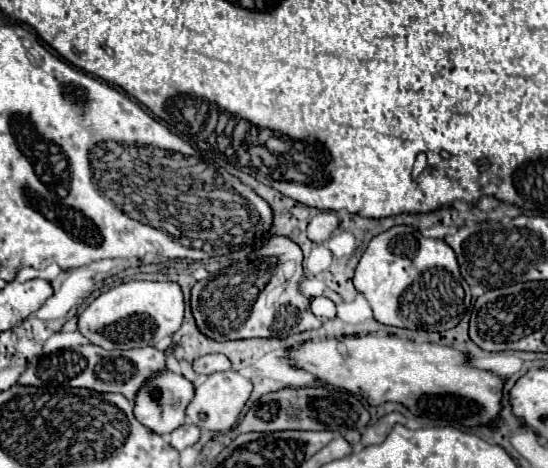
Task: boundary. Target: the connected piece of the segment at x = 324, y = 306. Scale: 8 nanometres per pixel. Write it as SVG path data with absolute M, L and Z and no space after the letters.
M315 297L315 299L311 301L311 309L313 309L313 313L315 313L317 317L321 317L321 319L333 319L335 313L337 313L335 303L333 303L331 299L327 299L327 297Z

